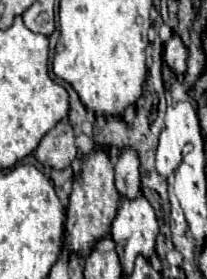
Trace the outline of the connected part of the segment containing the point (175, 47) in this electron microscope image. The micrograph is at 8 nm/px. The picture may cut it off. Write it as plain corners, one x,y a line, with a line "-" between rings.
172,35
172,39
166,43
164,49
164,61
170,67
174,75
184,75
186,73
186,59
188,59
188,49
184,47
182,39
178,35

